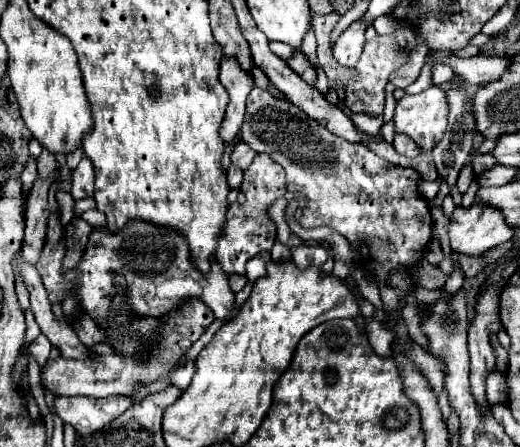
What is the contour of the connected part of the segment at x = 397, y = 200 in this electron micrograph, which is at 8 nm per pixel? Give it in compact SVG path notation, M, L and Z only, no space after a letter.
M253 87L251 95L247 97L247 113L243 121L243 141L255 149L257 153L267 153L275 163L279 163L287 173L287 189L291 193L299 193L307 197L307 209L301 215L301 227L313 229L327 225L341 235L349 239L353 247L361 253L361 261L369 261L379 267L367 267L369 273L377 279L381 287L381 299L383 305L389 311L397 309L397 303L401 297L405 297L403 291L389 289L385 285L389 271L395 271L399 267L411 267L421 257L425 245L431 241L431 213L425 197L419 193L419 183L423 181L421 173L413 167L399 167L391 165L383 159L379 159L371 149L367 149L363 143L347 143L345 139L337 139L337 135L331 135L323 125L315 123L307 113L303 113L299 107L289 103L289 99L277 99L265 89Z

